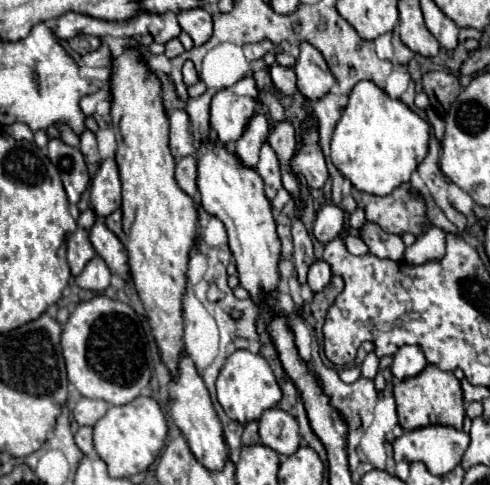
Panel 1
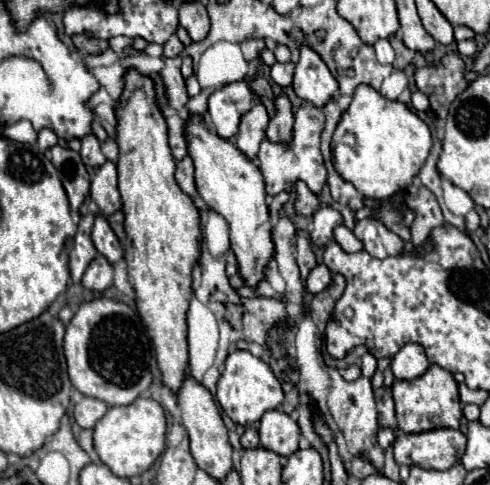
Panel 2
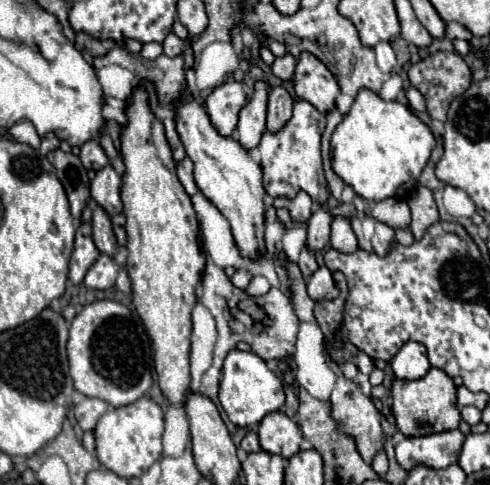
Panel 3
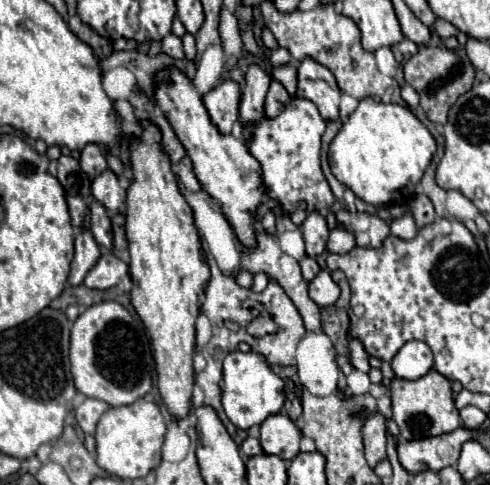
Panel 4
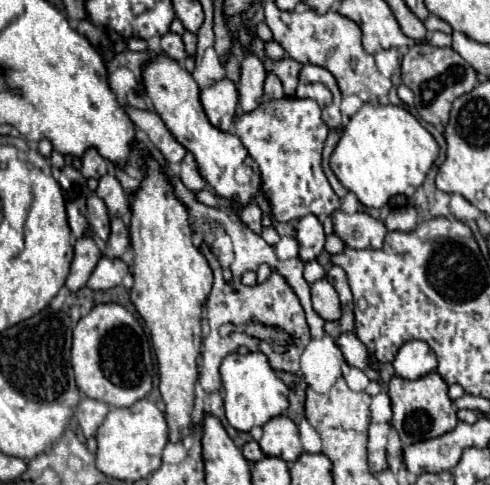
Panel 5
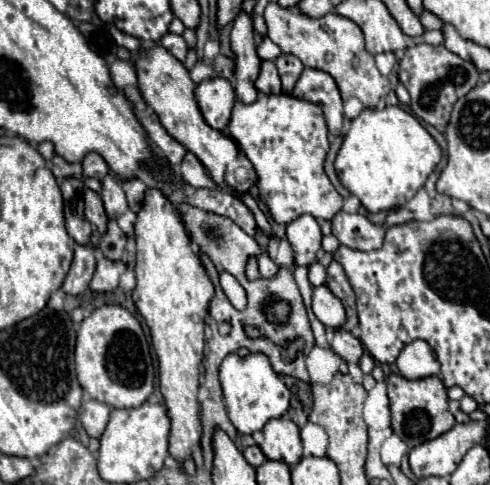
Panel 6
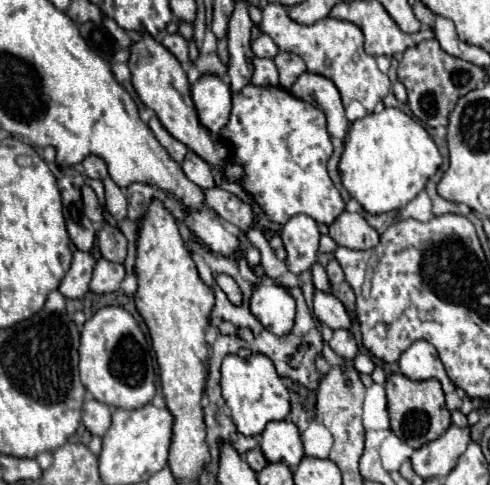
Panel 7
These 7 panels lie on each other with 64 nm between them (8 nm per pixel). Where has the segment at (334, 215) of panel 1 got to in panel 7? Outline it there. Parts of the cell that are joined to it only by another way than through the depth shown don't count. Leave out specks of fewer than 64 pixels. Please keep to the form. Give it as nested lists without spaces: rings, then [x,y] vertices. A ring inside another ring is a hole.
[[[294,216],[282,226],[280,238],[286,248],[286,266],[294,274],[302,274],[304,270],[310,270],[316,262],[318,254],[318,224],[310,216]]]

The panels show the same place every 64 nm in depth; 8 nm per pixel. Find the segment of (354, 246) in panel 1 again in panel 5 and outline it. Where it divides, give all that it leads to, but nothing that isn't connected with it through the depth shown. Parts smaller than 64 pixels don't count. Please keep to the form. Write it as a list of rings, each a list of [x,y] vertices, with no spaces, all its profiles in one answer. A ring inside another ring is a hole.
[[[330,234],[330,236],[326,238],[326,244],[324,244],[324,250],[326,250],[326,252],[330,252],[330,254],[340,254],[344,248],[346,248],[346,244],[340,240],[340,236]]]

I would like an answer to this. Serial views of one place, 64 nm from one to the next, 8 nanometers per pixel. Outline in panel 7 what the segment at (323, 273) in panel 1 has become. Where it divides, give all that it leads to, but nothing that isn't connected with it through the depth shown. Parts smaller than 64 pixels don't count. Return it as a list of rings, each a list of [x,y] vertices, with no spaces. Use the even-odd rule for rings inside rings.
[[[324,292],[314,294],[314,314],[326,326],[346,328],[346,330],[350,330],[352,326],[344,304],[332,294],[324,294]]]

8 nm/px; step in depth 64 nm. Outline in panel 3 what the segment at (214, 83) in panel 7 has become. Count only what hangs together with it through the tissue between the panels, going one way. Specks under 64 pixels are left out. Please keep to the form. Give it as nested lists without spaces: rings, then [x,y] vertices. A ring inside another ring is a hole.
[[[228,80],[222,86],[214,88],[204,102],[214,128],[222,136],[232,136],[238,124],[238,112],[242,110],[244,104],[246,104],[244,86],[242,82],[236,80]]]

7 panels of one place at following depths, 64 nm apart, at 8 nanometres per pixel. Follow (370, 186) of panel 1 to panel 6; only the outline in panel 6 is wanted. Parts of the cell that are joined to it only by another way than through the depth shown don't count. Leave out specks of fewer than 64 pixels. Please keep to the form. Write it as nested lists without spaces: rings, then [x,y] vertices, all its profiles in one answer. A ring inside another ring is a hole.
[[[386,106],[384,110],[366,108],[350,122],[334,166],[350,194],[354,194],[368,212],[380,212],[394,210],[408,202],[424,186],[440,160],[442,150],[426,128],[402,108]]]

